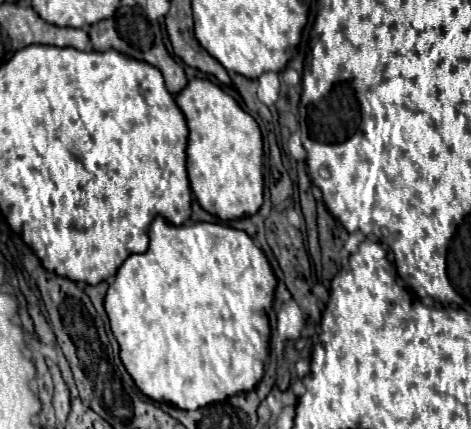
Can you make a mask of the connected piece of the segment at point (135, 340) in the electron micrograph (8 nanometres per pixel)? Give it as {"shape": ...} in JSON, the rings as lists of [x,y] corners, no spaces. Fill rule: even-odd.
{"shape":[[[154,218],[150,228],[148,228],[148,250],[144,254],[132,254],[116,272],[114,282],[110,284],[108,292],[106,292],[106,300],[104,300],[104,308],[110,320],[110,328],[114,338],[120,344],[120,360],[124,364],[124,368],[128,370],[128,374],[132,376],[132,380],[136,382],[138,390],[160,404],[172,404],[174,408],[180,410],[198,410],[202,406],[208,406],[212,402],[220,402],[232,396],[238,396],[240,392],[250,392],[256,386],[256,380],[260,382],[260,378],[264,376],[264,364],[269,353],[269,342],[271,336],[270,324],[268,324],[268,314],[260,316],[258,312],[268,312],[272,306],[272,298],[274,298],[274,288],[276,288],[276,276],[272,274],[272,268],[264,256],[264,252],[260,248],[254,246],[252,238],[242,232],[242,230],[234,230],[230,226],[220,226],[220,224],[208,224],[208,222],[188,222],[184,226],[170,226],[164,222],[164,218]]]}

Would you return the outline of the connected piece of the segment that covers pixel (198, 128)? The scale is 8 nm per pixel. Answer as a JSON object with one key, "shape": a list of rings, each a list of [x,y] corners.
{"shape":[[[196,78],[176,96],[188,124],[186,170],[190,190],[198,204],[218,220],[230,222],[258,212],[264,200],[262,178],[262,134],[256,120],[220,86],[206,78]]]}

